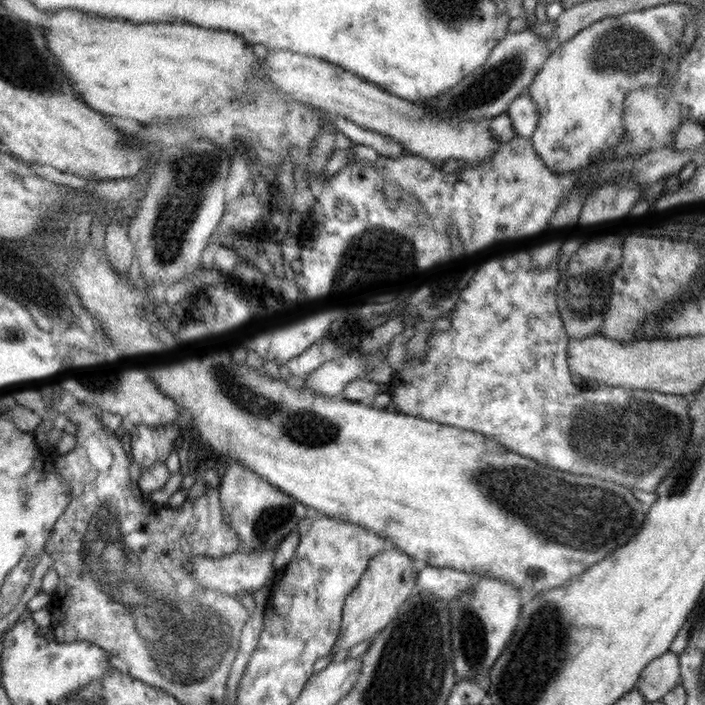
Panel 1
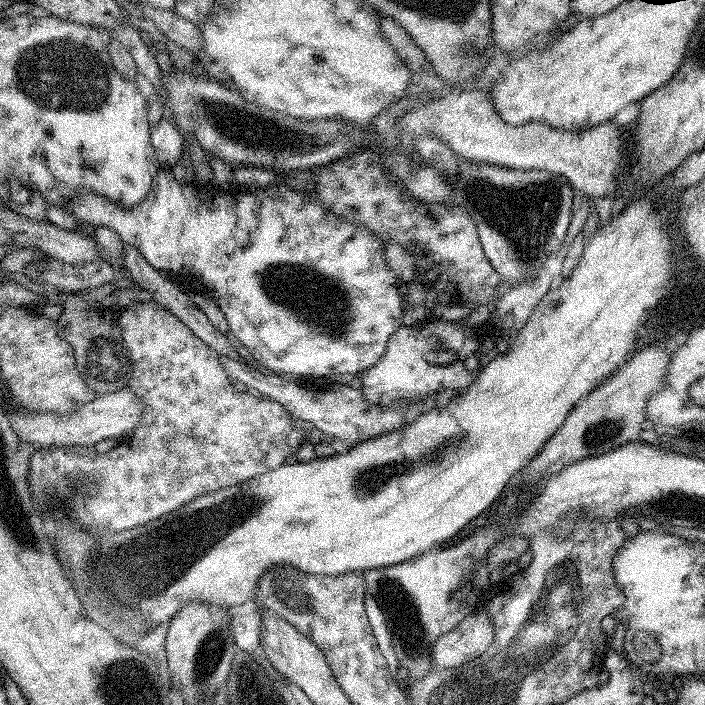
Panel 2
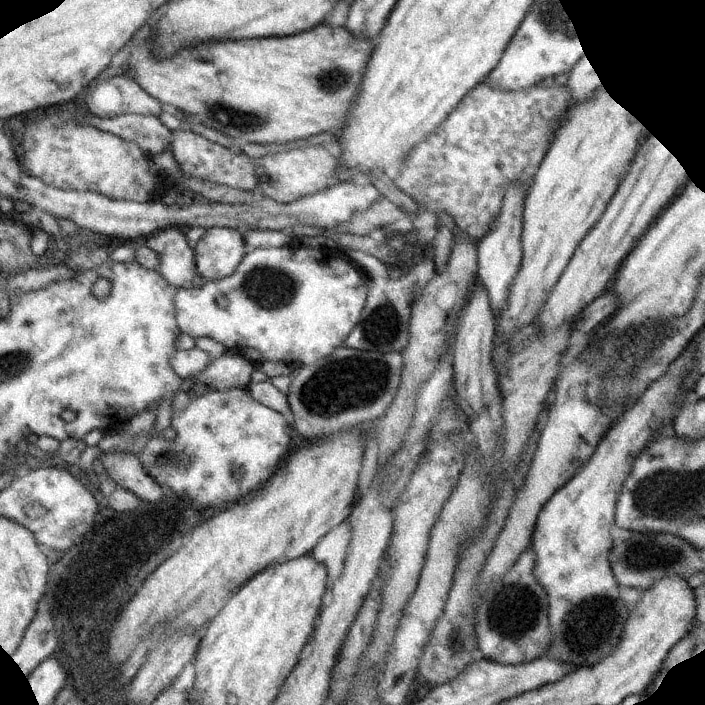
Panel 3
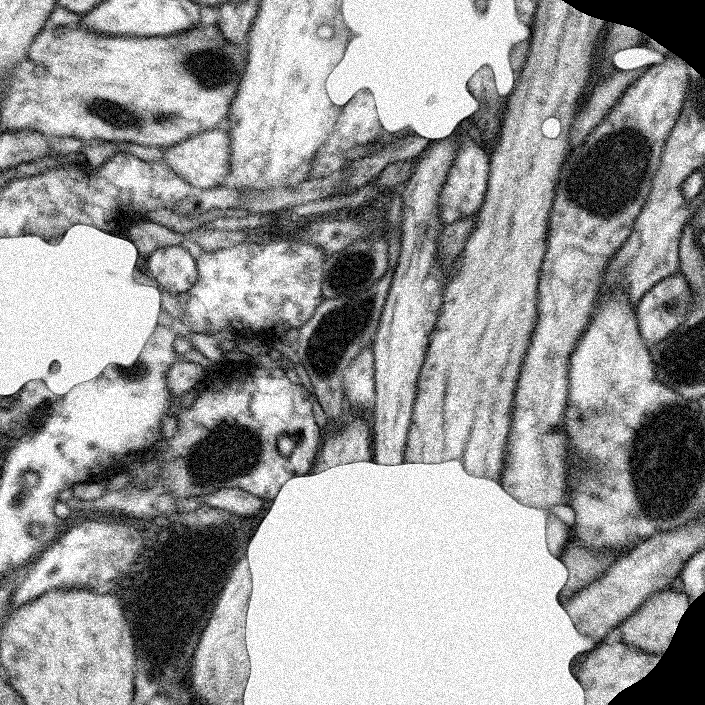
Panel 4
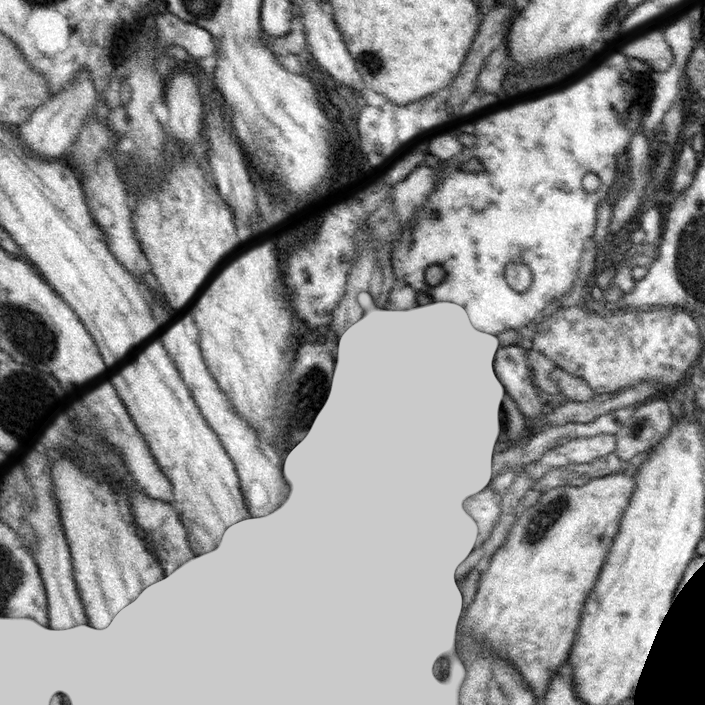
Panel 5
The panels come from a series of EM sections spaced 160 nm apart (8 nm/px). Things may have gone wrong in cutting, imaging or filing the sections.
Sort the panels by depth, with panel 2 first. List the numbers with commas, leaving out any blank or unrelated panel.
2, 1, 4, 3, 5

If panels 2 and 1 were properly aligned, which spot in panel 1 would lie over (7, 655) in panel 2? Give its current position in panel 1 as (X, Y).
(690, 590)

